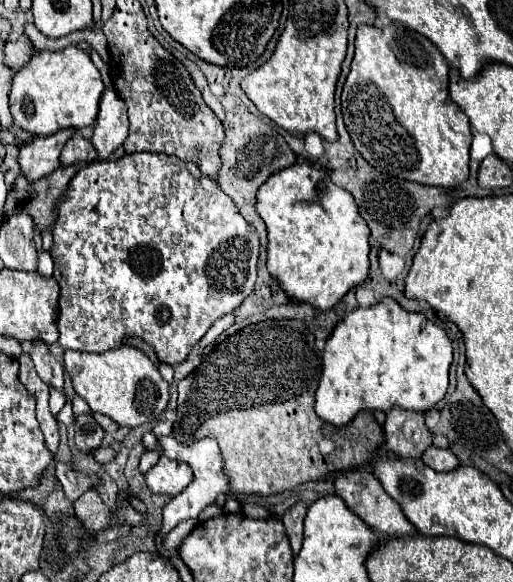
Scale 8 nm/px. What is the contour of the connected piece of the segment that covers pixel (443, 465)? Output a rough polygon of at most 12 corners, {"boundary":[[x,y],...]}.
{"boundary":[[435,446],[421,460],[435,472],[447,472],[459,464],[449,448]]}

